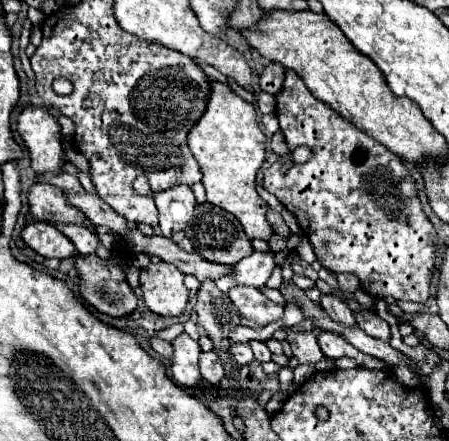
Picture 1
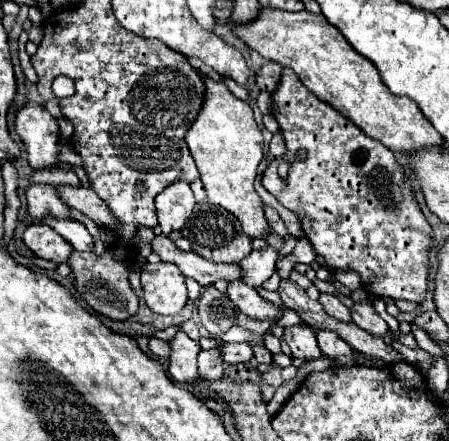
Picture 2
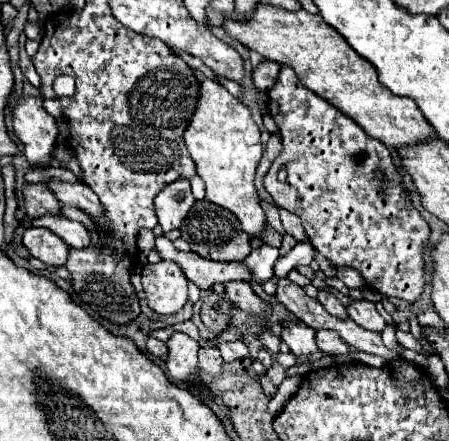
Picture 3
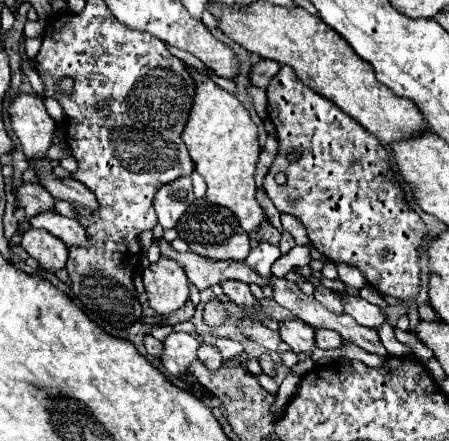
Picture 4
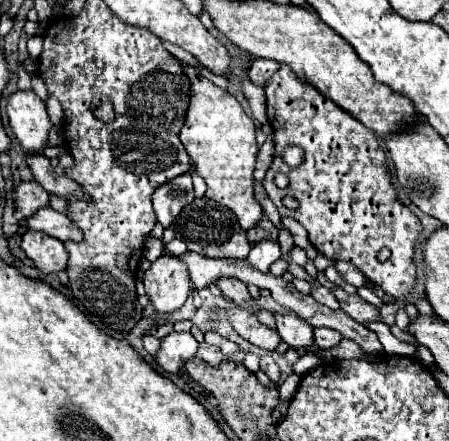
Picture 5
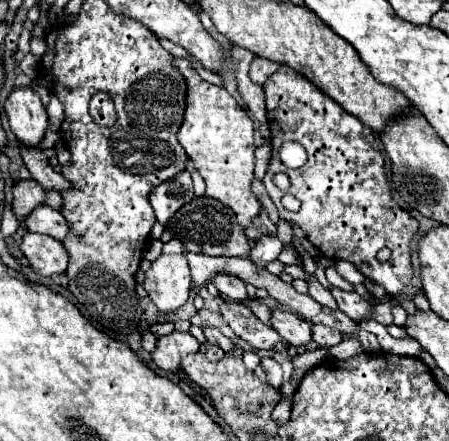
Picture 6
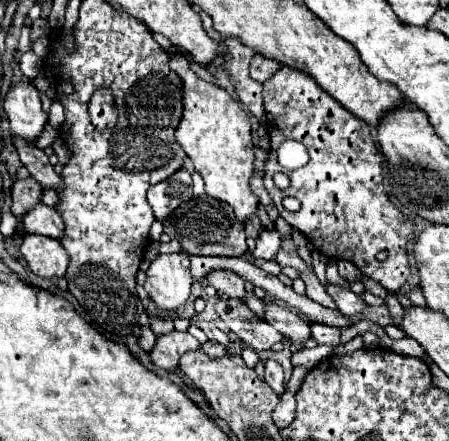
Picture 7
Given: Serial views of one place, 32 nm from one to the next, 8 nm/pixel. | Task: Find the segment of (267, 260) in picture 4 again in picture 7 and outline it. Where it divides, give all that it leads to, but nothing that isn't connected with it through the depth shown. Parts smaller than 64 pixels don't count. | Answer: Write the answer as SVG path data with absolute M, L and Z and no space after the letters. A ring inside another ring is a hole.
M268 230L268 232L262 232L256 238L256 248L250 254L256 260L274 260L278 250L280 250L280 246L282 246L282 240L280 240L278 232L276 230Z

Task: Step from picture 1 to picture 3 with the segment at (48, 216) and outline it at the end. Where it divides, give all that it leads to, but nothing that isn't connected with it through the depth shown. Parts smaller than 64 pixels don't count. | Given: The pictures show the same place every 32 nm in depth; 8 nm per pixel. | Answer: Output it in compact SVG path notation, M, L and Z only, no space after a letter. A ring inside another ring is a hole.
M28 184L24 188L24 208L30 218L44 214L52 214L52 216L62 214L60 200L56 200L54 192L46 184Z

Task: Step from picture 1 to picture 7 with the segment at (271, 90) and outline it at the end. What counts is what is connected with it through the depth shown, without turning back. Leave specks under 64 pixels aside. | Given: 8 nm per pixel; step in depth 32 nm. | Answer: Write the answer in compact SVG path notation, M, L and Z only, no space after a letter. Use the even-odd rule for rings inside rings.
M254 54L252 64L250 64L250 76L252 76L252 80L266 82L276 70L280 70L280 64L278 62L268 60L268 58L260 56L260 54Z

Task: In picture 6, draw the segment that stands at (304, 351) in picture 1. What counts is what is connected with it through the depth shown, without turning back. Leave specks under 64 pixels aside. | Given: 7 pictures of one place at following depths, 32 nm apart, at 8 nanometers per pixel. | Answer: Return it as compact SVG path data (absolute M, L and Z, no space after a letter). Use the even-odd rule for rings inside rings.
M272 310L272 326L282 336L282 340L290 346L302 348L312 342L310 324L294 312L286 310Z

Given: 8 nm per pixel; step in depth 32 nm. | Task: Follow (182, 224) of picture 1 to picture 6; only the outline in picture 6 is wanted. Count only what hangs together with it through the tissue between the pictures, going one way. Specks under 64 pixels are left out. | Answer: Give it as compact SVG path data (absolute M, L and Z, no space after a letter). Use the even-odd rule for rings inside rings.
M182 172L174 176L172 180L156 186L150 194L150 204L156 212L156 218L162 226L168 224L168 220L188 202L194 198L192 192L192 178L190 172Z

